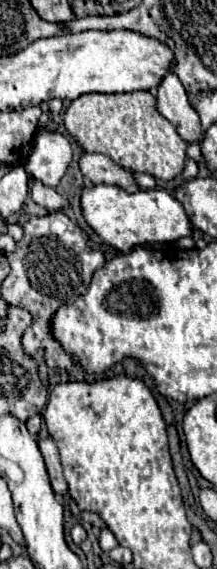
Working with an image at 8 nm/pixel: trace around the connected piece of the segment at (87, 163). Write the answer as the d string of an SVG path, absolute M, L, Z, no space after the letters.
M85 153L85 155L79 159L79 167L81 167L81 173L83 173L85 177L89 177L95 185L99 185L99 183L117 185L117 187L121 187L121 189L127 191L127 193L141 191L141 187L137 185L135 177L133 177L133 173L125 171L123 167L119 167L115 161L111 161L111 159L105 157L105 155Z

